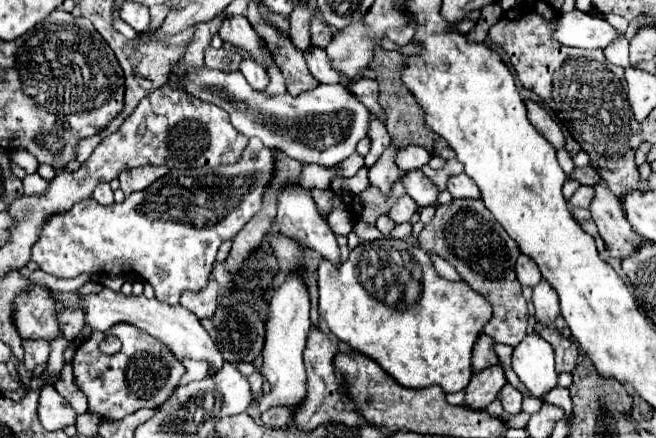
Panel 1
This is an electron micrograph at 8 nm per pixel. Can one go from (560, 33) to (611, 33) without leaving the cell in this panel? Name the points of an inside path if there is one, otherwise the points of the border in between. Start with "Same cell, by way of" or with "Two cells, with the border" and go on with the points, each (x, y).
Same cell, by way of (594, 41)

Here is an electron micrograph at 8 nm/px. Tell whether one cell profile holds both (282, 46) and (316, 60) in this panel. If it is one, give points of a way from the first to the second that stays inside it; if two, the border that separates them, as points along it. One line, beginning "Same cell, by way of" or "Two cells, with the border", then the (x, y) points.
Two cells, with the border (304, 52), (304, 57), (310, 75), (313, 76), (315, 80), (318, 80), (318, 83)

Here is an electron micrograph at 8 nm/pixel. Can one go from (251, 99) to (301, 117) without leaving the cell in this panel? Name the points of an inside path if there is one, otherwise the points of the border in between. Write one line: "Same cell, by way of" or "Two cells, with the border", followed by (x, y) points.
Same cell, by way of (276, 108)

